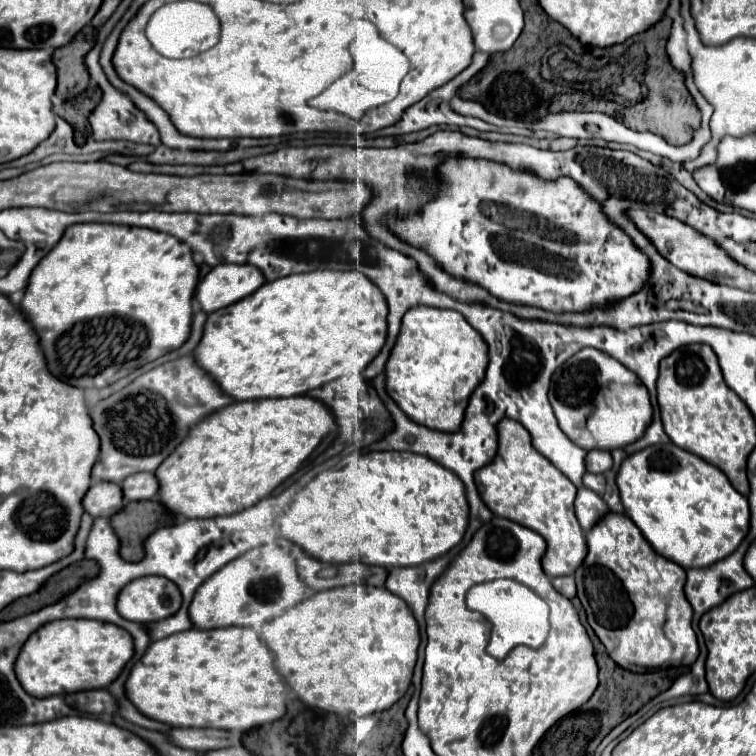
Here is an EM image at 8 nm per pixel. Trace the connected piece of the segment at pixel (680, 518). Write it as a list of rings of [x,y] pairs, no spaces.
[[[651,445],[631,457],[627,457],[617,473],[617,485],[621,491],[621,501],[625,505],[627,515],[641,529],[651,547],[667,557],[669,561],[685,567],[685,569],[701,569],[709,567],[725,557],[729,557],[749,533],[749,503],[747,497],[737,493],[725,473],[705,459],[673,445]]]

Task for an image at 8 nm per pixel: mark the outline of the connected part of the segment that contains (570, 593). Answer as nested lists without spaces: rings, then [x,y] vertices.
[[[555,577],[553,579],[553,587],[565,595],[567,599],[573,599],[577,595],[577,587],[575,587],[575,579],[573,577]]]

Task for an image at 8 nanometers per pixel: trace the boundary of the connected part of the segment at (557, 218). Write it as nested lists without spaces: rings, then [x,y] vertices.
[[[465,157],[447,159],[437,169],[437,177],[441,179],[437,199],[425,205],[425,213],[389,219],[387,225],[411,245],[421,245],[445,271],[485,287],[497,299],[555,313],[587,311],[637,293],[649,279],[647,257],[619,227],[607,221],[601,205],[569,177],[541,181],[527,171],[513,171],[495,161]]]

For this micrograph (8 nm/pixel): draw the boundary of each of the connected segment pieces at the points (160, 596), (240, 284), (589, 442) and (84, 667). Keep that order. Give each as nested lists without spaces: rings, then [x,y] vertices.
[[[153,575],[125,585],[117,599],[117,611],[129,621],[155,623],[175,615],[181,601],[181,593],[173,581]]]
[[[223,263],[207,273],[199,283],[195,299],[205,313],[213,313],[255,293],[265,283],[263,273],[253,265]]]
[[[593,347],[581,349],[555,371],[549,401],[563,433],[587,451],[623,449],[641,439],[653,421],[653,405],[641,379],[623,363]]]
[[[59,619],[49,625],[43,625],[37,629],[27,643],[23,645],[17,663],[15,663],[15,673],[17,679],[21,681],[23,689],[33,695],[33,697],[51,697],[51,695],[67,695],[73,691],[89,691],[89,689],[103,689],[109,687],[127,661],[133,657],[133,637],[125,629],[113,625],[113,623],[103,623],[103,621],[91,621],[91,619]]]

